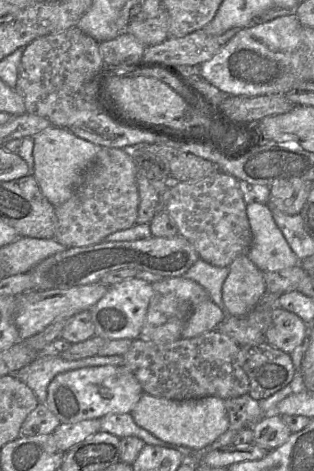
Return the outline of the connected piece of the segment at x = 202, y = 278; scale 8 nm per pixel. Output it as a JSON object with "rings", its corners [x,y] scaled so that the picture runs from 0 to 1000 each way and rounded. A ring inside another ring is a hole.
{"rings":[[[634,548],[589,580],[586,588],[634,601],[710,662],[713,679],[732,673],[707,637],[707,605],[729,582],[729,567],[675,563]]]}

